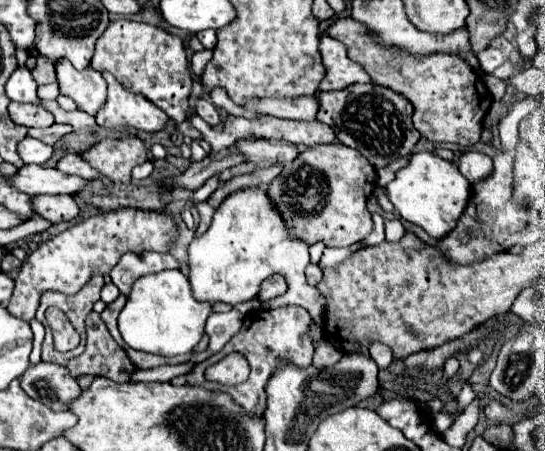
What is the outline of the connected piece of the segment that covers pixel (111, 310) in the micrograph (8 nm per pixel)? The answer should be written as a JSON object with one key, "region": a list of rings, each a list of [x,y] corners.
{"region":[[[118,296],[112,304],[106,306],[106,312],[102,312],[102,320],[106,320],[106,326],[110,328],[114,340],[118,340],[118,342],[122,340],[122,336],[118,332],[118,314],[124,308],[124,304],[126,304],[126,296]]]}

